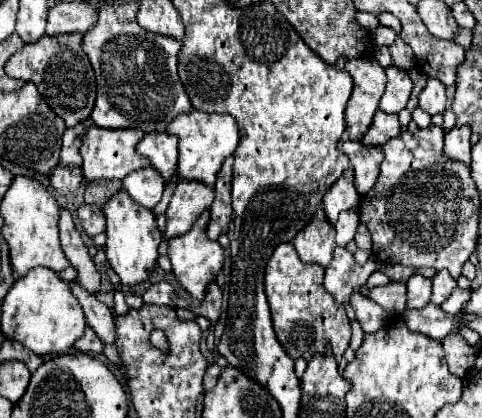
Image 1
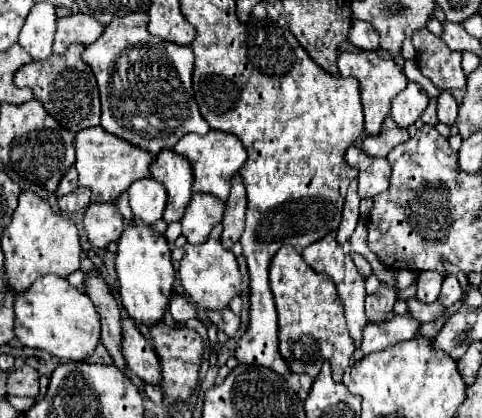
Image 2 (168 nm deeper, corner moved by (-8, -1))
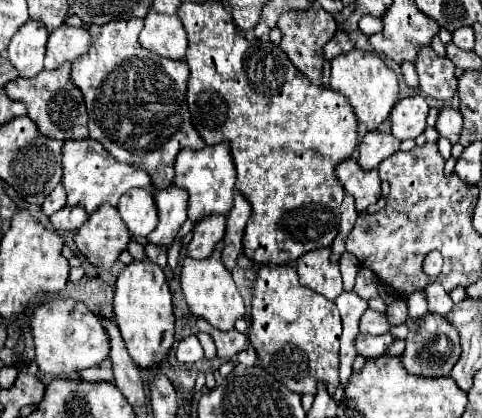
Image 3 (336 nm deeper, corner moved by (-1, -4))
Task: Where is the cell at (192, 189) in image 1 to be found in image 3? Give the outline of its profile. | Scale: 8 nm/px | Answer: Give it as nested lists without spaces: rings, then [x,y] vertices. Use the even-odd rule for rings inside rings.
[[[205,217],[201,225],[193,225],[193,237],[187,245],[187,255],[193,259],[205,259],[213,251],[215,243],[225,235],[225,217]]]

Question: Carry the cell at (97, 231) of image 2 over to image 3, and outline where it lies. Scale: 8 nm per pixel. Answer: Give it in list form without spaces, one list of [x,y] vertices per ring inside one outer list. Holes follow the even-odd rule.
[[[113,205],[97,207],[75,233],[77,249],[99,269],[111,269],[117,255],[127,247],[129,229]]]

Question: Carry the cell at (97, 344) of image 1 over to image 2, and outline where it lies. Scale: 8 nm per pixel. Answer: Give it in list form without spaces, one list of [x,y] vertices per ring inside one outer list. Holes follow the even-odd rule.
[[[100,344],[100,346],[96,348],[96,352],[92,354],[92,358],[86,358],[86,362],[90,362],[90,364],[112,364],[112,358],[110,358],[108,350]]]

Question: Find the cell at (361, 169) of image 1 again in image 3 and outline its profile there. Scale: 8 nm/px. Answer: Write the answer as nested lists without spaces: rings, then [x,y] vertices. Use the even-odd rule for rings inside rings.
[[[353,157],[341,161],[335,167],[335,173],[339,177],[339,181],[343,183],[345,191],[349,195],[355,197],[355,207],[361,213],[363,209],[367,209],[369,205],[377,203],[381,197],[381,179],[377,175],[377,171],[365,171],[357,165],[357,161]]]

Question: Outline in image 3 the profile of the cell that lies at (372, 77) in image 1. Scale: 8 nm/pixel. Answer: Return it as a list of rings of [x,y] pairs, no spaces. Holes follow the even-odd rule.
[[[353,49],[331,61],[331,83],[329,85],[333,91],[339,91],[349,99],[357,115],[357,121],[365,123],[367,131],[377,129],[389,117],[391,107],[399,101],[399,81],[393,69],[389,69],[379,55],[361,51],[361,49]]]

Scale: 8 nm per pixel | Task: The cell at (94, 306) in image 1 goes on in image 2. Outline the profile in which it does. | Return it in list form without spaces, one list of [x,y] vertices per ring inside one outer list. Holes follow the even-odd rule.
[[[124,318],[124,342],[122,342],[122,354],[126,358],[128,368],[138,374],[146,384],[160,386],[162,372],[160,372],[160,358],[154,352],[154,348],[146,348],[148,340],[146,336]]]

